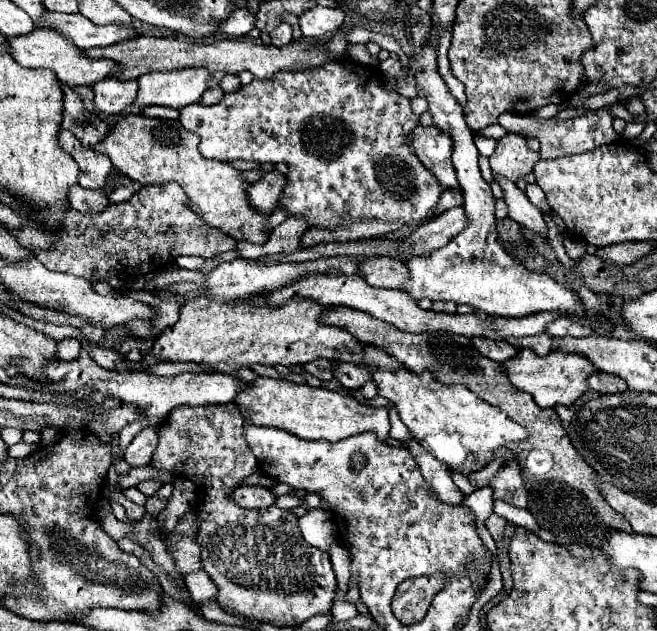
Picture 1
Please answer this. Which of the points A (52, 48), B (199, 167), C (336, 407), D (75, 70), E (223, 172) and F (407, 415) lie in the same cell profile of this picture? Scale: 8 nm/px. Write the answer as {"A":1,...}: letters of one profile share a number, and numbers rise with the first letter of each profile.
{"A":1,"B":2,"C":3,"D":1,"E":2,"F":4}

